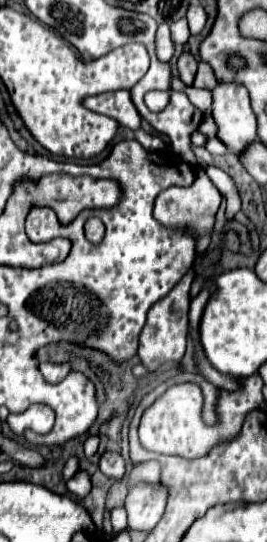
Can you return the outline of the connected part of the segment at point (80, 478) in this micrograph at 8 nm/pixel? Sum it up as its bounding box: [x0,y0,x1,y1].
[67,468,91,498]

